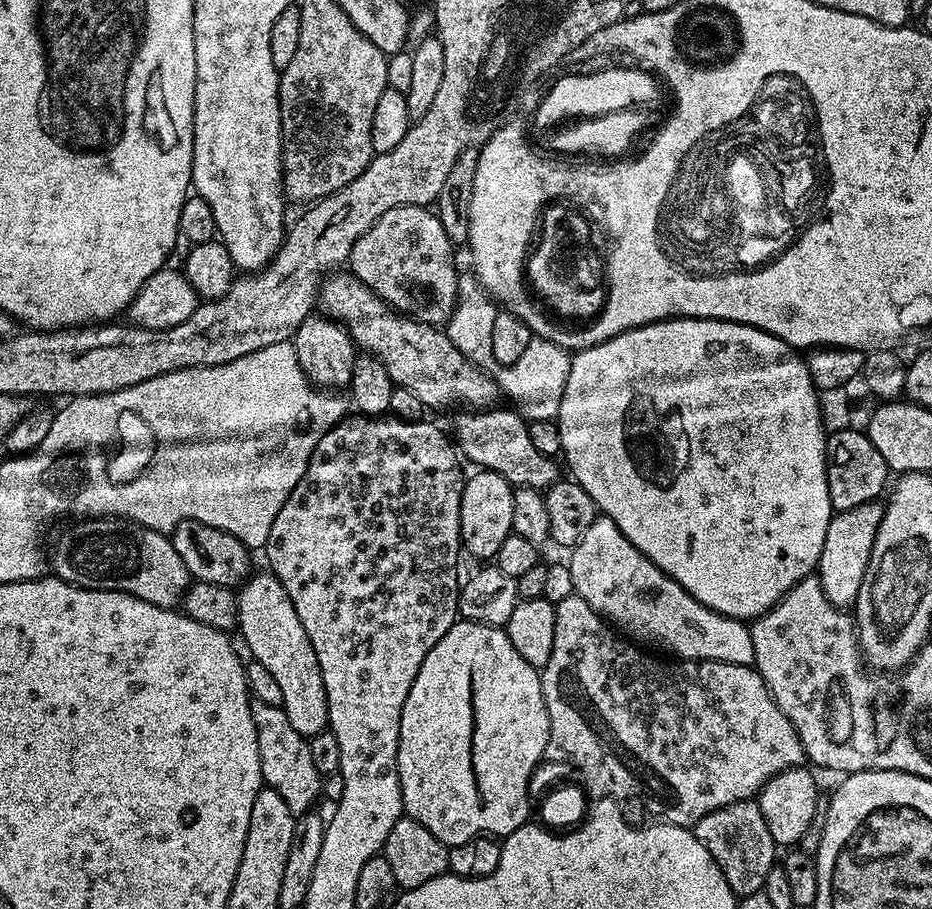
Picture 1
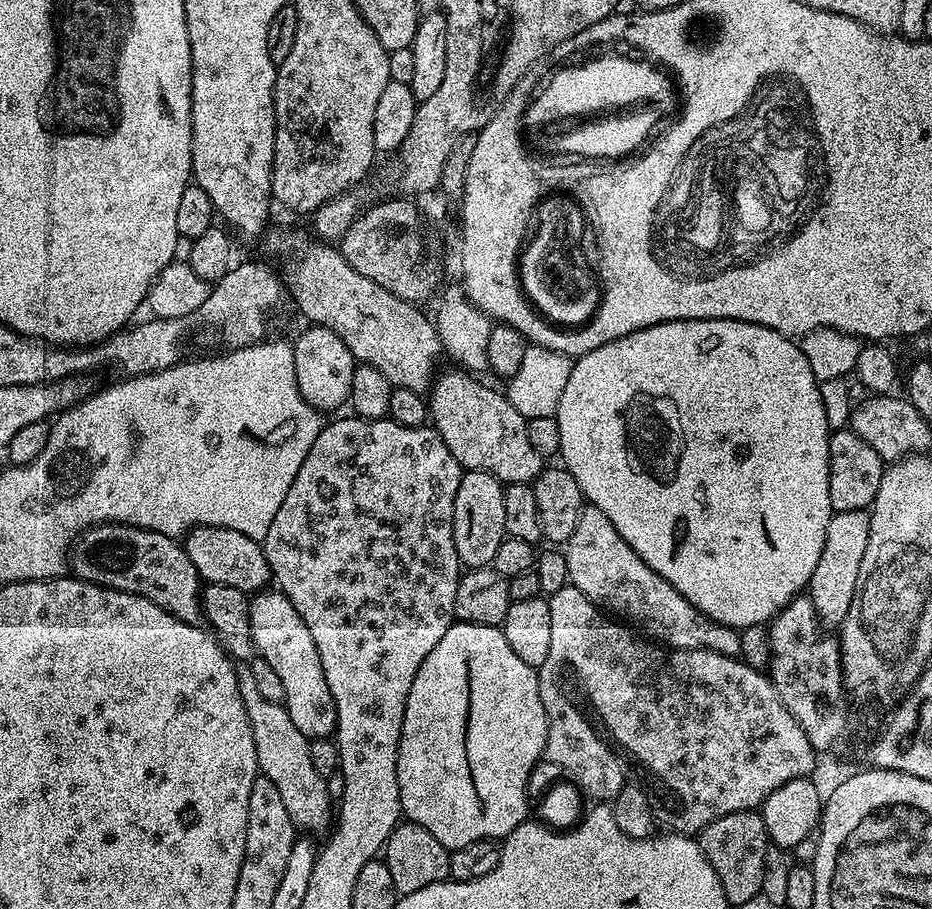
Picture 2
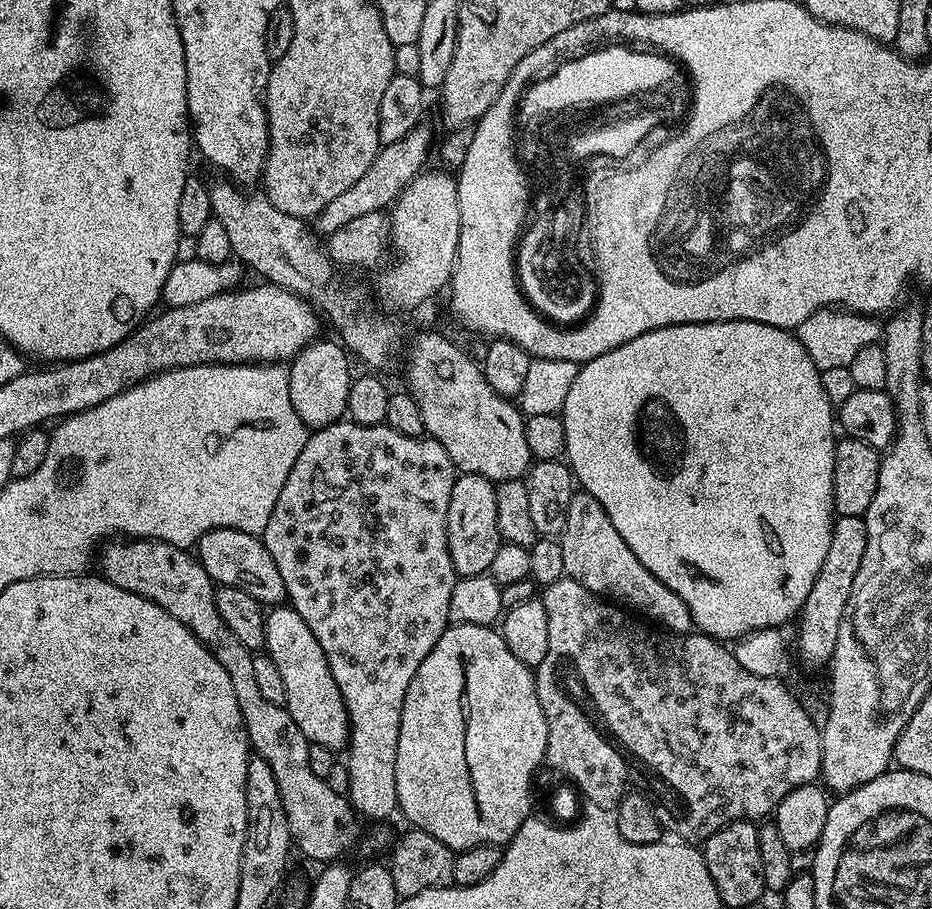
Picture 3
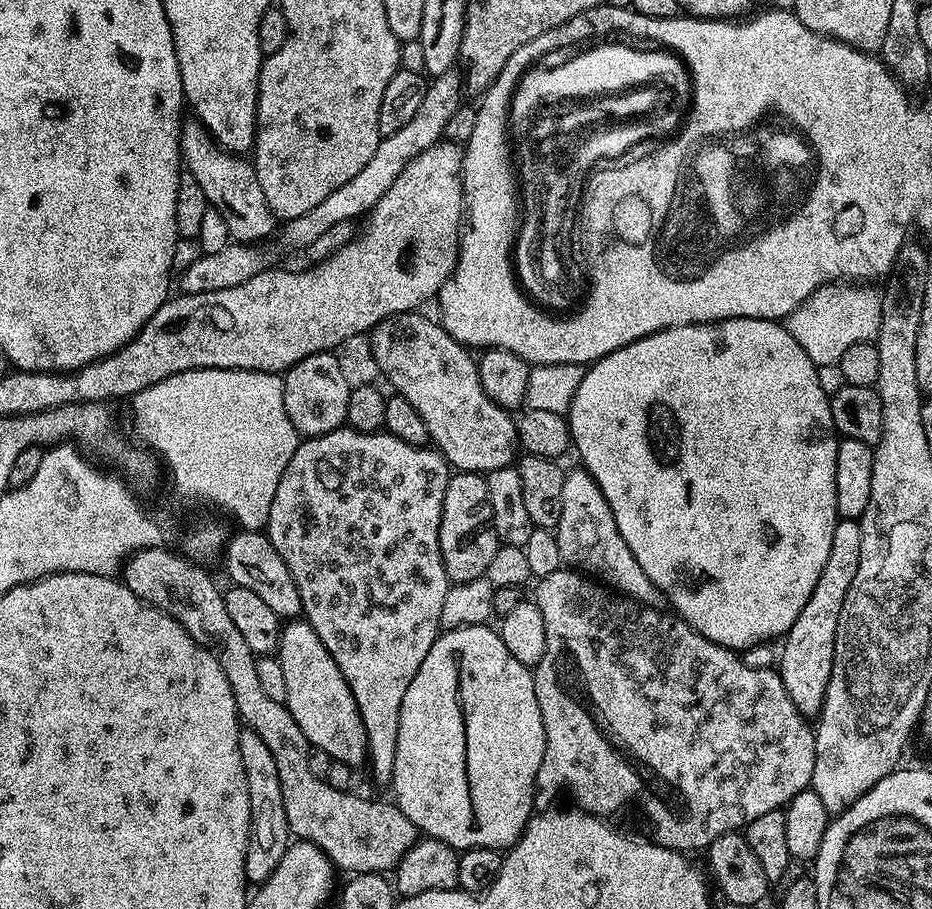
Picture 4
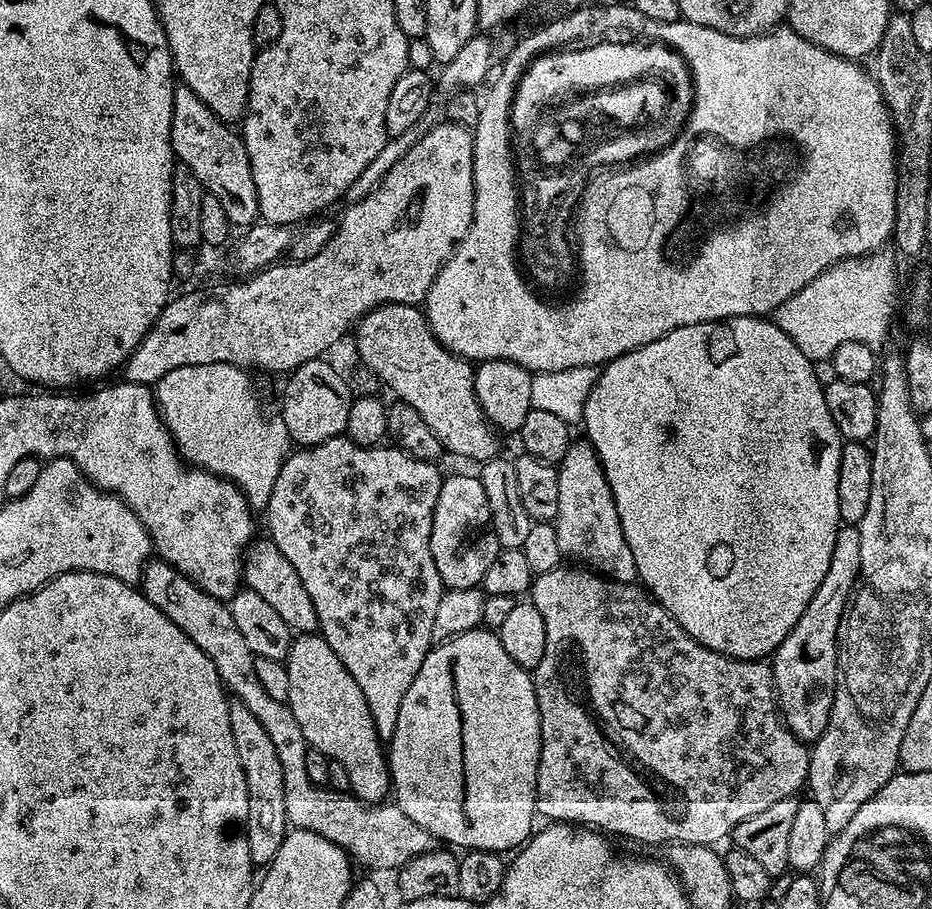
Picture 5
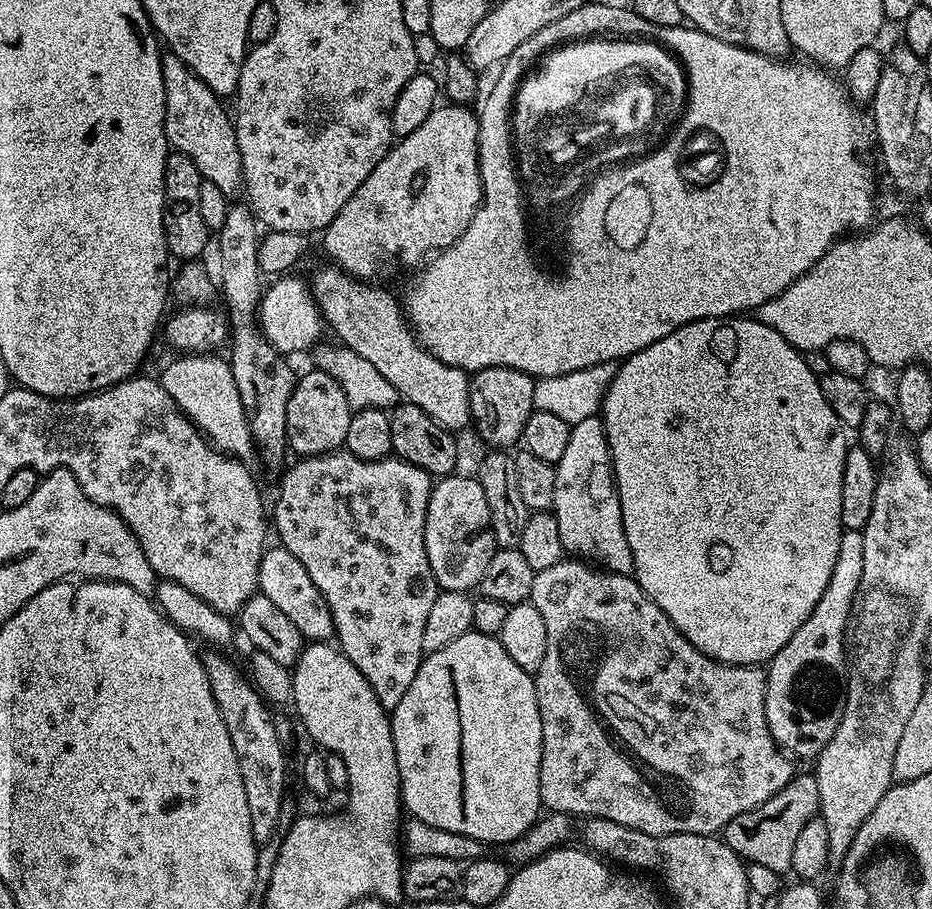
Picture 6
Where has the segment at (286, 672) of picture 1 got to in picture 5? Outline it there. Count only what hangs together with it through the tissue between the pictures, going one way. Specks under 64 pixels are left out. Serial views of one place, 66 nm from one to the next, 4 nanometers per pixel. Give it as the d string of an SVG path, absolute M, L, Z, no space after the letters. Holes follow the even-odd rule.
M300 634L293 639L286 661L290 674L290 698L287 706L298 718L298 726L309 748L322 750L329 760L342 762L350 774L350 791L365 802L380 802L389 795L390 777L385 741L381 740L366 706L358 682L342 666L342 658L330 650L319 634Z

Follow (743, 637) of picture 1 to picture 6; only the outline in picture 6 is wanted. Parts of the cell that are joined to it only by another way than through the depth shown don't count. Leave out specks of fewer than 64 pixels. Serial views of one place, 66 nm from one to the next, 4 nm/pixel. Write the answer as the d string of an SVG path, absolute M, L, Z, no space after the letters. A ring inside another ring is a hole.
M599 415L582 418L582 422L572 425L570 443L554 467L554 502L550 511L558 522L565 553L605 572L632 576L634 554L630 554L626 542L616 475L612 473L612 455L604 433L604 421Z

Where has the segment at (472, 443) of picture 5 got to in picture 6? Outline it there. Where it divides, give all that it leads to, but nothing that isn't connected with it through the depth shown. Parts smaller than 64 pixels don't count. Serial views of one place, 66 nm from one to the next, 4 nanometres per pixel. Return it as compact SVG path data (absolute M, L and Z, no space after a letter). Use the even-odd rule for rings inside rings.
M338 266L328 267L332 268L318 273L314 278L311 277L310 287L312 296L316 299L316 307L320 309L323 323L327 327L328 324L332 327L333 334L340 339L337 341L343 347L354 350L354 354L366 358L366 362L372 363L374 370L378 370L378 374L382 374L382 378L386 378L386 382L394 386L396 395L401 401L426 410L426 414L430 414L434 422L438 422L453 434L459 433L459 428L467 429L472 419L468 397L469 373L462 371L461 368L444 364L421 346L412 330L412 325L408 323L401 301L397 297L395 300L384 288L371 288L373 286L371 283L349 276Z

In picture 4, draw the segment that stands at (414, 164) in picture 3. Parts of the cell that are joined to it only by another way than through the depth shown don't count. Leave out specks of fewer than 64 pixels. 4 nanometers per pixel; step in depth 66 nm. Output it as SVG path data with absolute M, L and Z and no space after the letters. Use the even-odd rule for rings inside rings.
M453 70L441 76L431 77L426 98L422 98L422 106L418 106L414 118L410 118L410 122L406 122L402 130L383 137L378 150L374 150L374 158L370 158L370 162L366 162L366 166L362 166L362 170L358 170L358 174L354 174L350 182L338 186L334 194L326 194L325 200L318 202L314 210L306 210L306 214L298 214L298 218L287 221L278 232L281 246L290 252L296 252L299 248L300 251L307 250L316 238L330 229L330 226L347 220L356 222L367 217L373 206L386 194L386 190L394 186L394 180L398 178L398 174L402 174L404 167L414 158L418 158L422 150L444 139L446 122L450 122L450 118L454 118L454 114L462 106L460 88L462 92L462 76L459 71Z

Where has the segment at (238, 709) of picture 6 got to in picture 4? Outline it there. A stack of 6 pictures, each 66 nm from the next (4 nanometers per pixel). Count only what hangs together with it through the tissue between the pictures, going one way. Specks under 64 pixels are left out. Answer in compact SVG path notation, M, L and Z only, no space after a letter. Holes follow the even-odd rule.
M241 731L238 738L238 754L242 754L242 766L246 770L246 790L250 790L250 834L246 850L244 878L249 885L259 886L274 874L274 866L282 862L290 843L290 833L286 822L286 806L282 806L282 786L278 782L278 769L274 754L270 754L266 742L258 734Z

